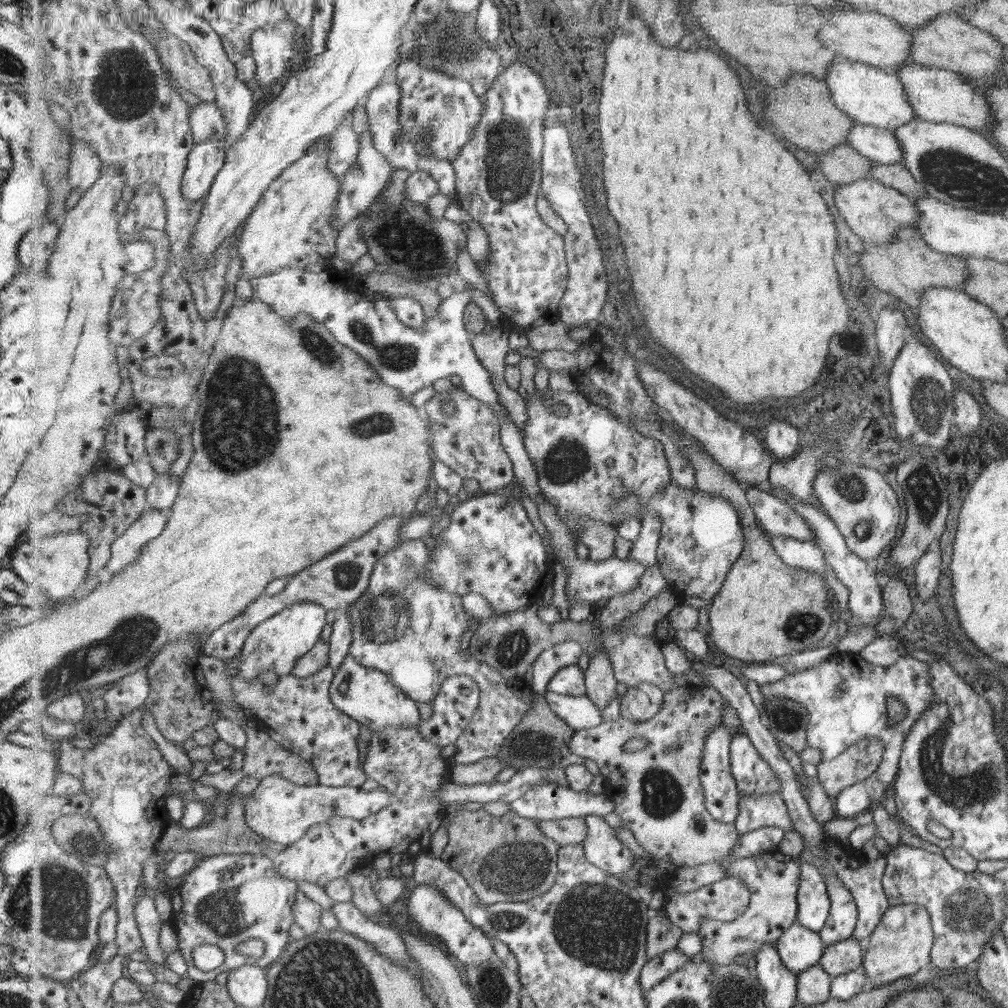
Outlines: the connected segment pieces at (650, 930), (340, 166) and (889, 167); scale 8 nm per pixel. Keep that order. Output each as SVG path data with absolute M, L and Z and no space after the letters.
M651 911L647 924L648 947L647 956L651 961L658 954L677 948L677 943L683 931L673 925L667 916L659 915L658 911Z
M339 130L332 135L332 151L330 156L330 169L343 178L358 159L361 141L361 134L357 134L355 130Z
M903 162L895 164L876 163L870 171L870 176L883 183L886 187L893 187L909 199L925 197L926 190L909 174Z

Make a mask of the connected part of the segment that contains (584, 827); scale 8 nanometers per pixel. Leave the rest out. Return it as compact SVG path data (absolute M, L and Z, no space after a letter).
M586 817L540 821L540 829L547 836L554 838L560 847L583 846L589 832Z

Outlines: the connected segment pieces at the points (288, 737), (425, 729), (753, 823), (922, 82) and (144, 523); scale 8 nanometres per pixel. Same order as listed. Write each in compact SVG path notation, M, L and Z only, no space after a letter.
M329 665L310 677L299 678L289 674L284 679L280 678L270 691L256 678L234 677L234 698L239 706L252 710L258 728L294 754L310 759L320 776L321 785L359 787L368 778L359 767L361 752L357 740L361 724L339 710L332 701L329 686L335 678L335 671Z
M453 675L446 678L442 684L440 693L434 700L433 714L427 721L422 721L420 731L424 737L437 746L449 746L456 744L456 740L464 733L470 725L473 715L478 711L480 705L480 686L477 681L469 675Z
M781 792L740 797L739 810L735 825L741 835L764 826L794 829Z
M906 61L895 74L900 78L908 101L918 119L935 123L946 122L982 133L994 120L992 108L981 90L956 72Z
M149 510L143 512L127 530L112 544L112 557L109 568L115 572L123 570L127 565L134 563L143 547L163 534L169 518L162 510Z

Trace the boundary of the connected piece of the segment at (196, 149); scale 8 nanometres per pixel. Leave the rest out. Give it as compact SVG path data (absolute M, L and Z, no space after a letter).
M207 139L194 145L182 180L184 199L196 201L208 196L219 171L225 166L228 149L228 142L223 139Z

